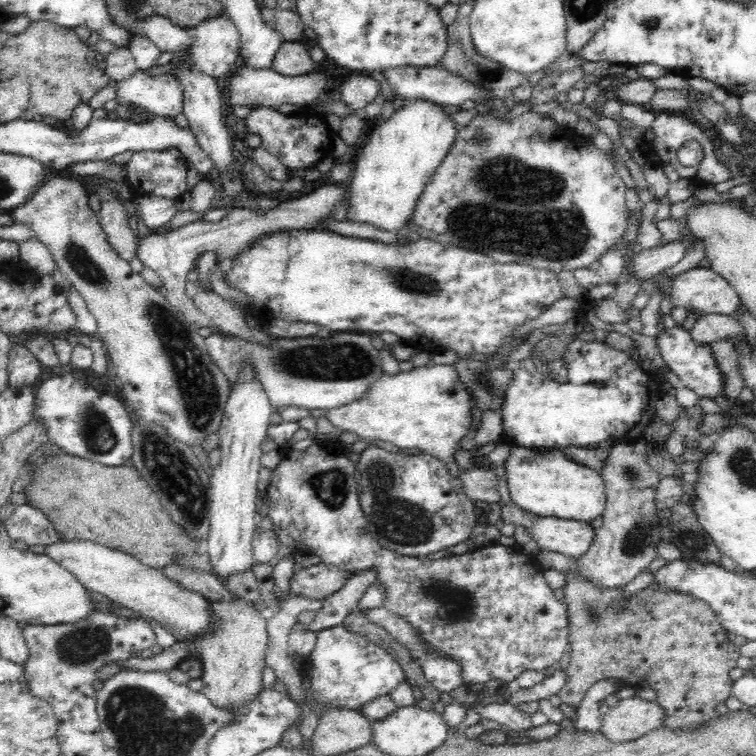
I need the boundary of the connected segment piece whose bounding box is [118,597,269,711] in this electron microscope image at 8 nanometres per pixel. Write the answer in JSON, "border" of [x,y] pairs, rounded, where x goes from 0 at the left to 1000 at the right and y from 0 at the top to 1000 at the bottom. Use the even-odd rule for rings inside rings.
{"border":[[[323,791],[291,796],[290,794],[275,794],[280,806],[282,831],[265,844],[243,847],[218,857],[204,869],[175,869],[169,873],[156,876],[167,885],[187,886],[188,889],[217,889],[234,878],[249,866],[267,874],[269,890],[266,898],[270,907],[263,913],[272,919],[283,934],[295,940],[325,931],[337,925],[352,909],[347,903],[347,886],[352,881],[351,862],[356,848],[354,813],[344,811],[336,803],[336,796]]]}

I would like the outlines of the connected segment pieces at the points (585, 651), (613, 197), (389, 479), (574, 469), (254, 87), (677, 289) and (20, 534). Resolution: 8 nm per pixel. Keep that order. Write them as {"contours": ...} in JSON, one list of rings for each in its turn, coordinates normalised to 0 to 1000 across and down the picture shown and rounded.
{"contours":[[[[754,755],[746,762],[755,866],[749,905],[737,915],[743,929],[762,938],[780,907],[794,899],[812,899],[819,909],[824,905],[837,913],[862,910],[869,918],[866,927],[881,943],[877,960],[884,963],[921,966],[947,950],[947,934],[958,931],[967,919],[970,899],[964,889],[979,870],[979,853],[966,847],[939,800],[910,786],[857,774],[841,782],[827,799],[827,806],[817,808],[810,799],[820,794],[823,776],[796,779],[794,774],[775,769],[775,763]]],[[[700,147],[679,157],[661,157],[646,148],[635,149],[627,153],[619,165],[606,168],[601,192],[571,233],[566,235],[542,290],[550,299],[582,311],[590,321],[640,335],[664,349],[692,349],[735,362],[743,357],[761,358],[779,353],[783,347],[792,344],[796,336],[802,336],[810,325],[815,325],[817,317],[823,317],[825,307],[831,304],[832,278],[828,274],[828,243],[817,231],[812,218],[813,216],[807,213],[804,205],[791,198],[780,185],[769,183],[753,168],[737,165],[725,149]]],[[[489,589],[476,599],[470,614],[470,631],[476,649],[475,664],[484,680],[484,702],[503,722],[520,731],[563,738],[567,733],[614,717],[638,698],[628,685],[635,677],[630,675],[628,664],[614,652],[608,634],[595,628],[591,616],[567,601],[536,602]]],[[[688,591],[676,595],[668,611],[677,667],[712,684],[783,690],[799,680],[800,639],[791,623],[747,604],[742,594]]],[[[316,82],[303,98],[303,128],[308,140],[331,140],[335,144],[354,142],[364,144],[372,138],[410,139],[421,127],[433,122],[434,103],[426,95],[381,102],[364,95],[362,91],[336,91],[321,82]]],[[[919,353],[902,360],[893,366],[884,366],[878,361],[865,364],[870,385],[876,385],[877,392],[884,392],[890,407],[917,407],[930,415],[956,415],[968,417],[979,396],[976,388],[963,377],[963,373],[942,356],[933,353]]],[[[40,667],[22,669],[7,689],[7,697],[15,714],[32,717],[37,724],[63,722],[82,713],[69,690]]]]}

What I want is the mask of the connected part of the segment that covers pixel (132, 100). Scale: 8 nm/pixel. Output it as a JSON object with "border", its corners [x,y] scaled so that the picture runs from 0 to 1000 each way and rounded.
{"border":[[[183,93],[173,103],[156,108],[153,132],[171,144],[188,140],[210,155],[230,156],[243,146],[242,112],[225,99],[201,102],[197,93]]]}

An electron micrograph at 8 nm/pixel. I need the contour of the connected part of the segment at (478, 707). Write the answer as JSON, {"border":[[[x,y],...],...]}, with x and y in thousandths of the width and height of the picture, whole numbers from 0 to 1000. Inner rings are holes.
{"border":[[[630,929],[627,939],[643,954],[659,955],[664,960],[671,960],[675,966],[692,967],[704,963],[701,943],[693,943],[684,935],[669,929],[652,929],[642,933]]]}

